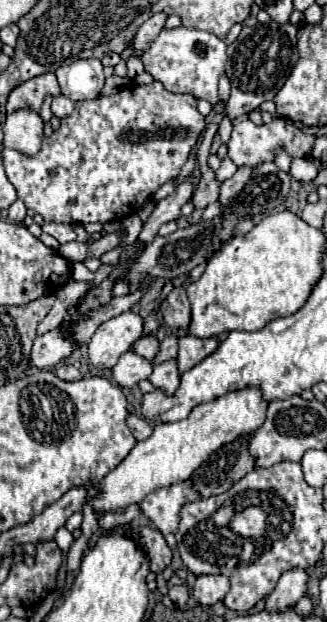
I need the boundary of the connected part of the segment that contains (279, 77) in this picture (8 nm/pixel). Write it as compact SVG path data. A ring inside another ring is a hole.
M255 24L253 28L243 26L239 38L227 46L227 66L225 74L231 82L231 98L227 102L227 114L229 118L243 116L251 110L257 110L259 104L265 100L273 100L273 96L281 90L285 84L289 72L293 70L295 62L299 60L297 54L297 26L293 24Z

